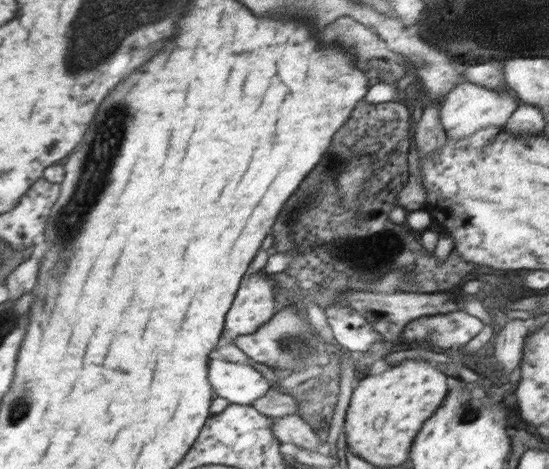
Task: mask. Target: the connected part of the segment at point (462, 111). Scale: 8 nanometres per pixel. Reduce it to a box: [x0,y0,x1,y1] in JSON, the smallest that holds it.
[440,82,519,139]

